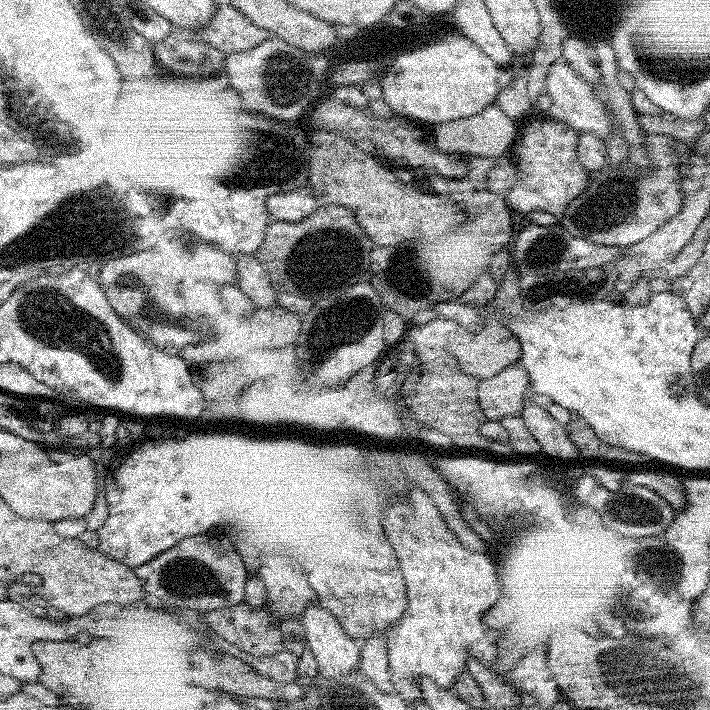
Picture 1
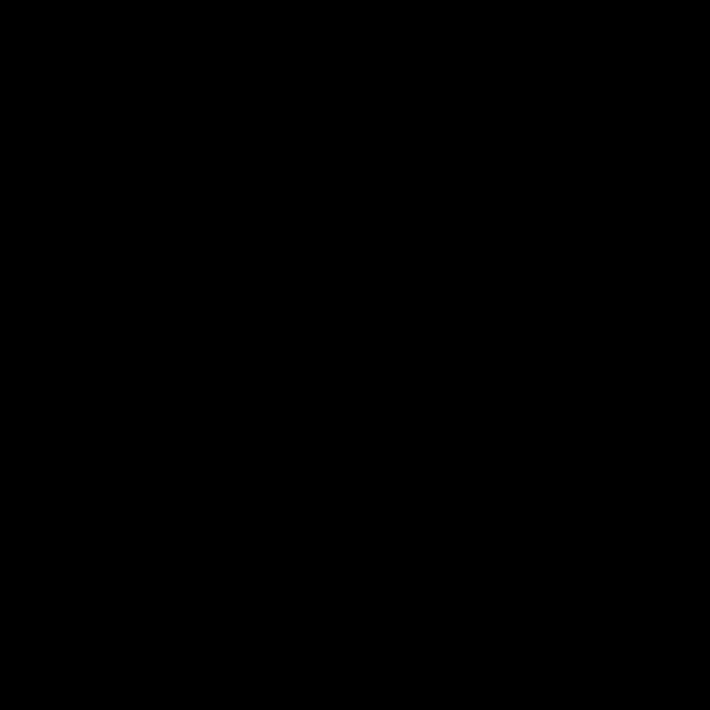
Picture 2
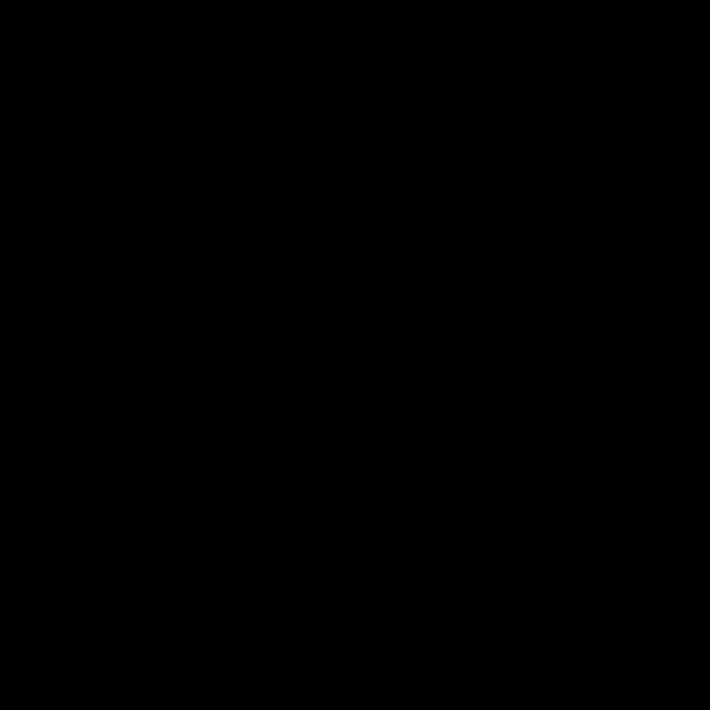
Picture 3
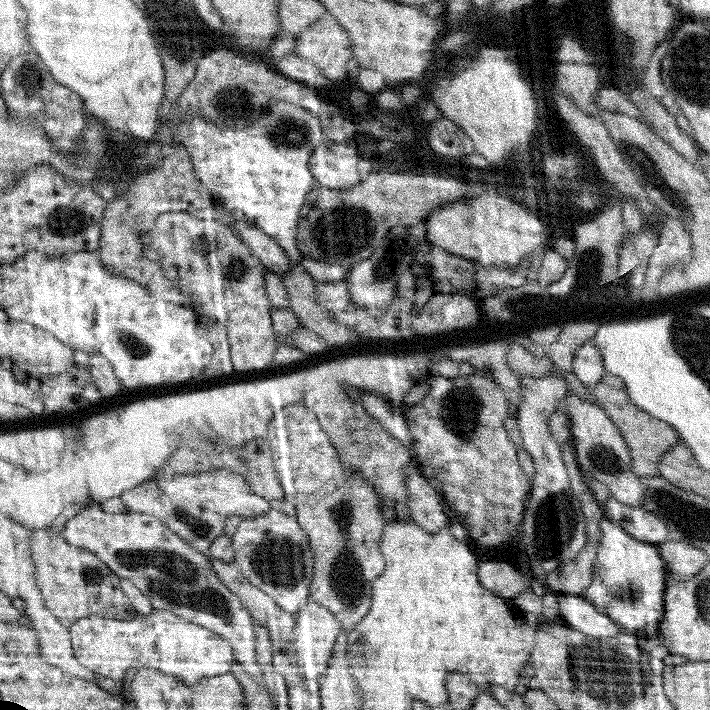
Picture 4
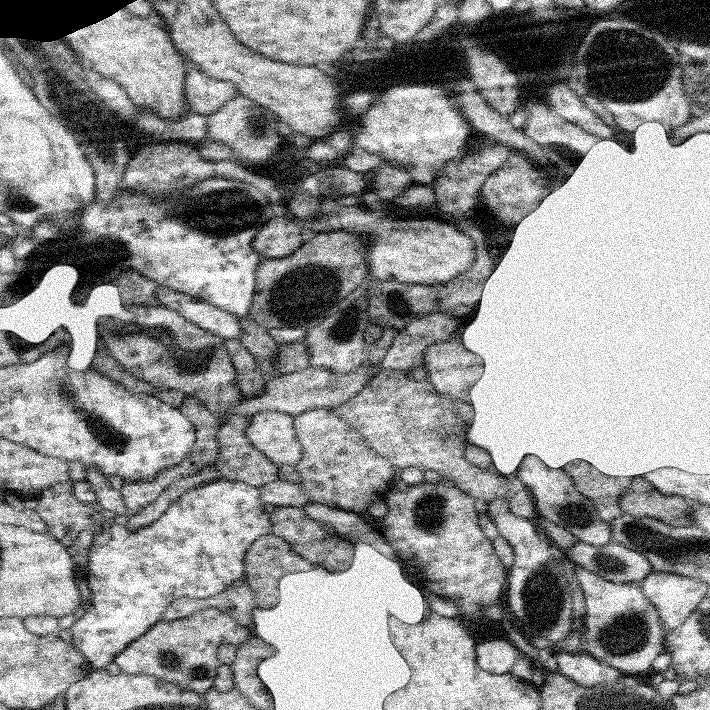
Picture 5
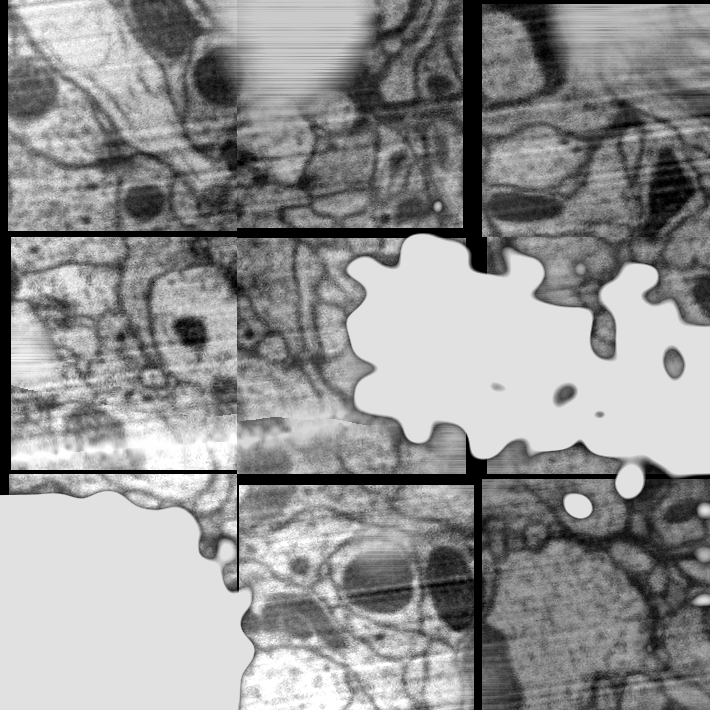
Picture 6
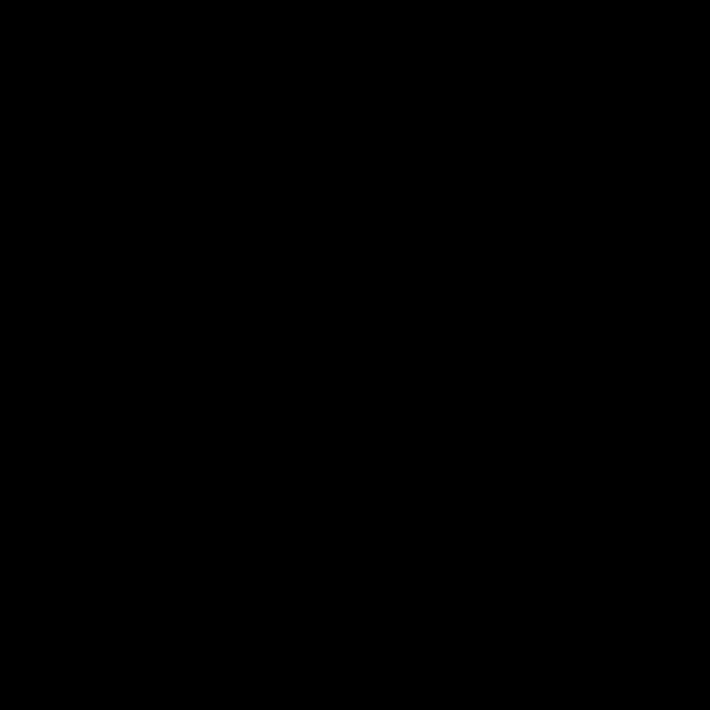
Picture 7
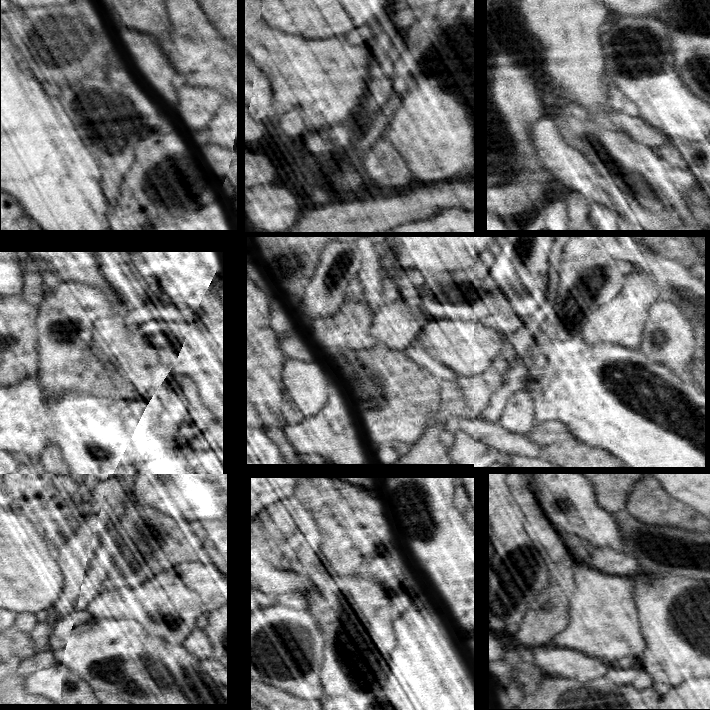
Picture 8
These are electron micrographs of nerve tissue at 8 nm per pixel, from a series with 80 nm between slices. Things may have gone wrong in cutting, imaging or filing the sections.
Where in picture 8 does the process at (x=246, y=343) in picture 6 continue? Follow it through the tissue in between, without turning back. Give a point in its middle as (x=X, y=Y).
(x=200, y=420)

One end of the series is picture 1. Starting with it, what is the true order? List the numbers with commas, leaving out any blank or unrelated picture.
1, 5, 4, 8, 6

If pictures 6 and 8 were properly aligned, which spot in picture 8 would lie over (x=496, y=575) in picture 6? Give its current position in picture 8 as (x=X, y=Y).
(x=399, y=648)

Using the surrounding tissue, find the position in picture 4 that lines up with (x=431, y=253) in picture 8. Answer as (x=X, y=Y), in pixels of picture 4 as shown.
(x=487, y=251)

